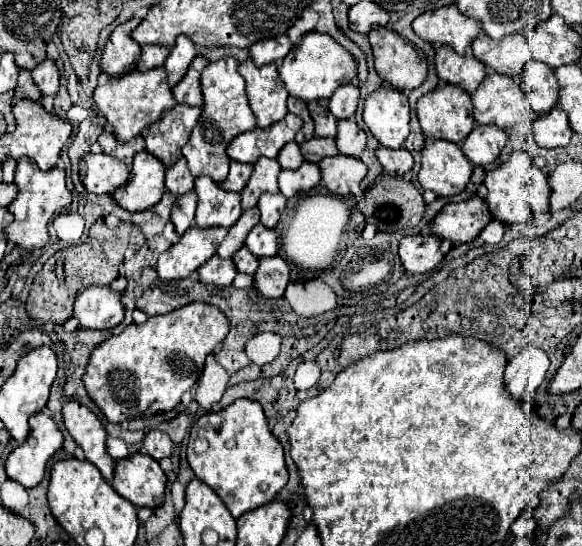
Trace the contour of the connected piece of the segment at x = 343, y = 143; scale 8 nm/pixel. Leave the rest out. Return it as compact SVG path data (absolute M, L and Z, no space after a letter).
M352 118L338 120L336 144L338 144L340 154L358 158L362 154L362 150L366 148L366 134L364 134L364 130L360 130L360 126Z

